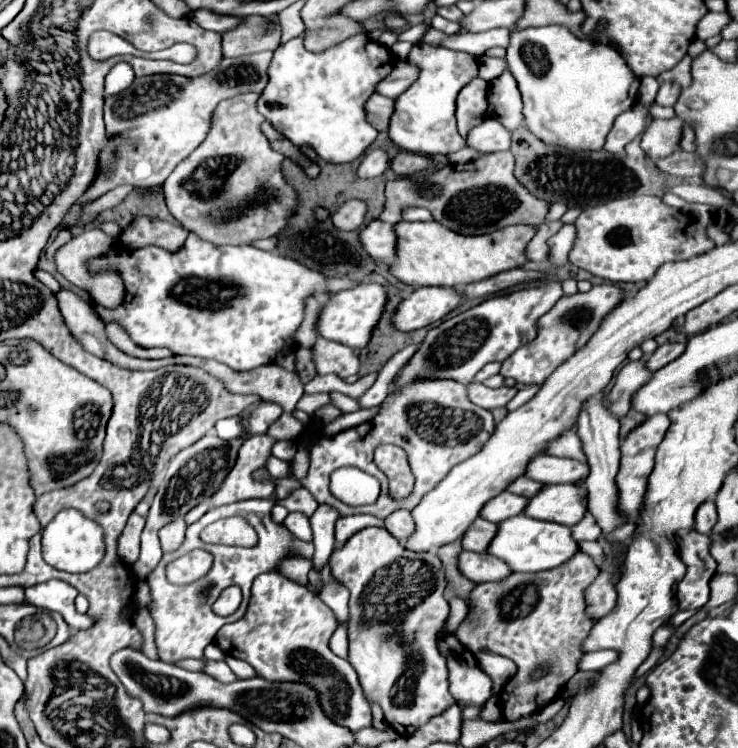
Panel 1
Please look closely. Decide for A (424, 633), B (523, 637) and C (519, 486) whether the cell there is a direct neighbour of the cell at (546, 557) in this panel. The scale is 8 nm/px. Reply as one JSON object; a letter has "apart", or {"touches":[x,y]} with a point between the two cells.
{"A":"apart","B":{"touches":[547,569]},"C":"apart"}

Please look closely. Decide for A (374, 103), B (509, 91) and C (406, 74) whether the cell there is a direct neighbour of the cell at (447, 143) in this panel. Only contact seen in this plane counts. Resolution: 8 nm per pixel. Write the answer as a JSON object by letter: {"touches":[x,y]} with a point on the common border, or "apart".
{"A":{"touches":[390,114]},"B":"apart","C":{"touches":[413,81]}}

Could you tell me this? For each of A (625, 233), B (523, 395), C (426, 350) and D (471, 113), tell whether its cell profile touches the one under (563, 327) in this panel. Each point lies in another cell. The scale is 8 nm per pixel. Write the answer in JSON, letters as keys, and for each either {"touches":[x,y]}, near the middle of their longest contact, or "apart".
{"A":{"touches":[614,282]},"B":{"touches":[530,385]},"C":{"touches":[535,329]},"D":"apart"}

